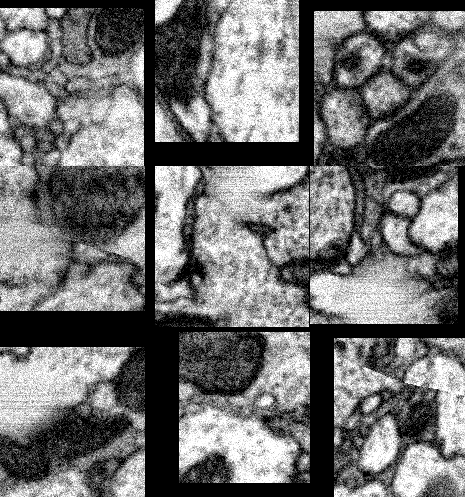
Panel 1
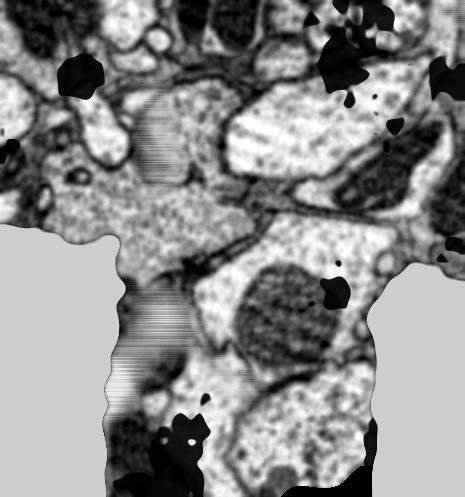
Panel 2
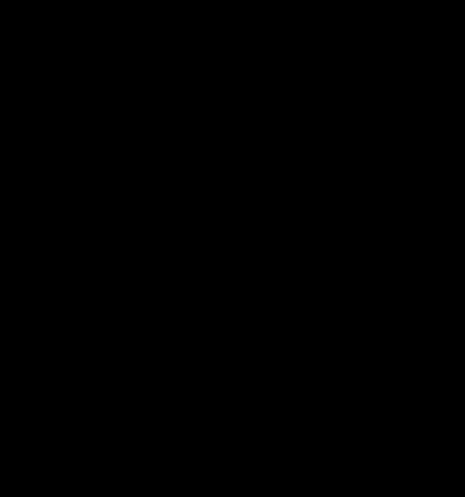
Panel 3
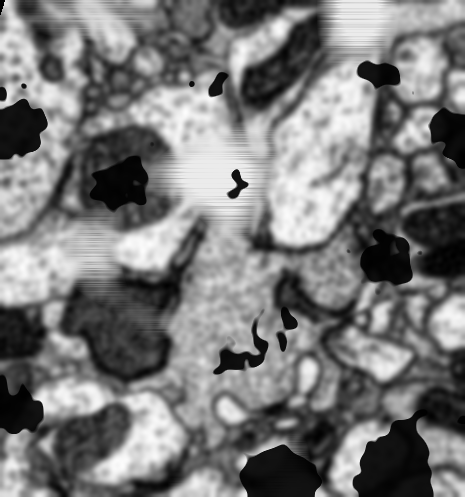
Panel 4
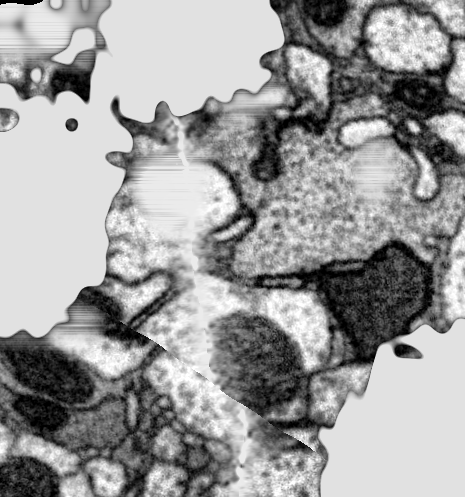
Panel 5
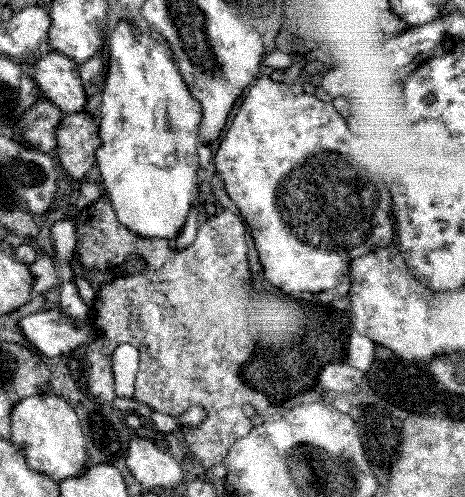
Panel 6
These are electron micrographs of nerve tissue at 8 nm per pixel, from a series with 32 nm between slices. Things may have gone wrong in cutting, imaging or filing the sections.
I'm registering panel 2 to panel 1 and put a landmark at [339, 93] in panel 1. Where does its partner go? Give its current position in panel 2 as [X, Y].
[308, 51]

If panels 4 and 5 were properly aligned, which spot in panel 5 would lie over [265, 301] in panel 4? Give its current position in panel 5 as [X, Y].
[289, 186]

